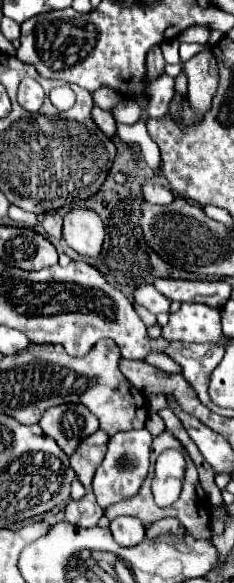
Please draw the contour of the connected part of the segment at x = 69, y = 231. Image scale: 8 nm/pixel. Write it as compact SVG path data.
M75 206L69 214L65 214L63 240L77 254L97 258L105 240L105 226L93 210Z

